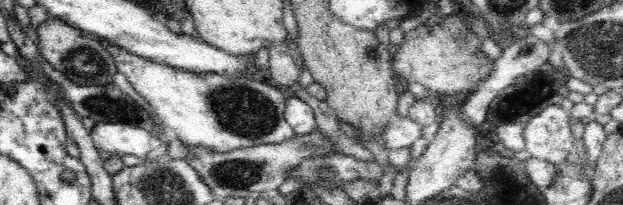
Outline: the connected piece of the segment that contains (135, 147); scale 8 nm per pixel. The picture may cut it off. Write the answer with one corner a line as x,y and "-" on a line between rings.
96,123
91,130
91,138
98,151
134,155
142,159
146,159
154,143
148,131
125,123

